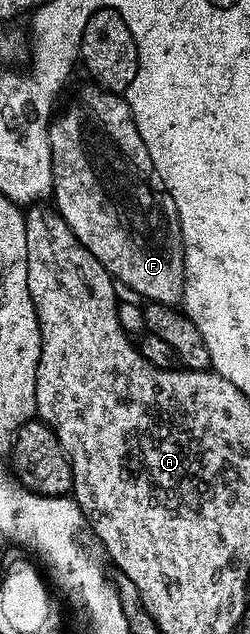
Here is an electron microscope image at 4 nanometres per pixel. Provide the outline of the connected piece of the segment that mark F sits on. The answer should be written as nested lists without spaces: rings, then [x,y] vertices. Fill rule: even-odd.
[[[88,87],[74,98],[73,105],[62,116],[58,115],[49,126],[49,144],[50,150],[53,151],[52,203],[60,216],[67,222],[67,226],[71,226],[75,238],[79,238],[79,242],[83,242],[83,246],[87,246],[87,250],[91,250],[91,254],[95,254],[95,258],[99,258],[101,265],[106,268],[118,285],[124,286],[126,284],[131,291],[138,292],[142,296],[140,299],[145,302],[170,306],[180,305],[185,295],[185,245],[181,242],[181,223],[179,222],[179,214],[175,210],[175,202],[169,191],[161,185],[161,181],[155,178],[151,154],[147,154],[147,146],[135,126],[126,100],[118,93],[106,92],[104,88]]]

